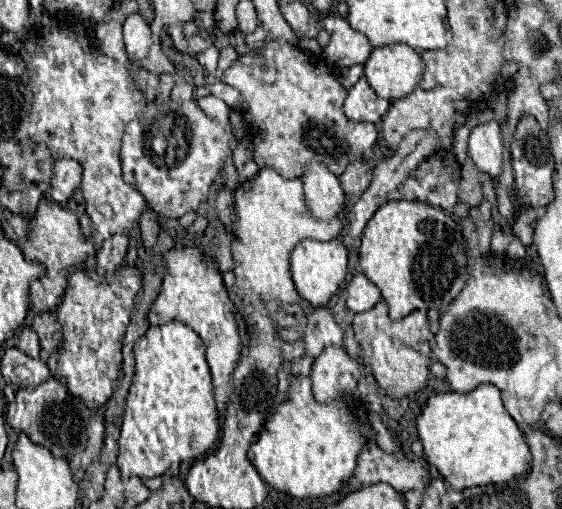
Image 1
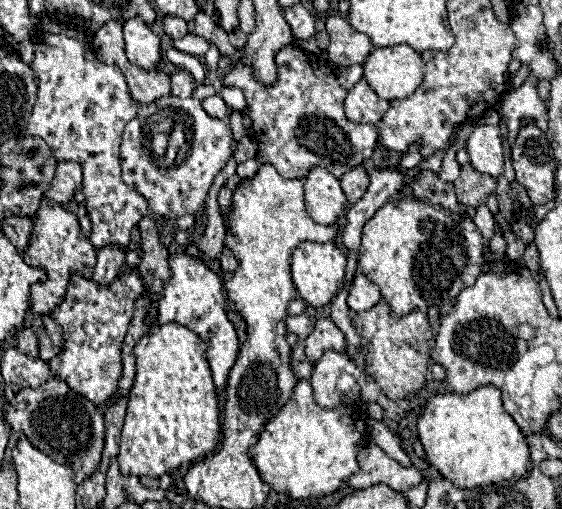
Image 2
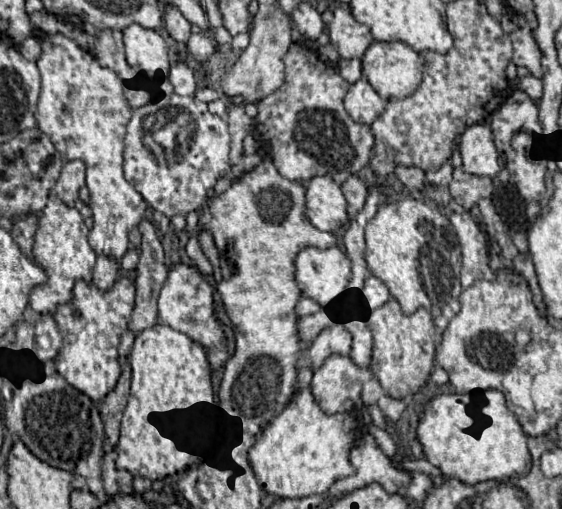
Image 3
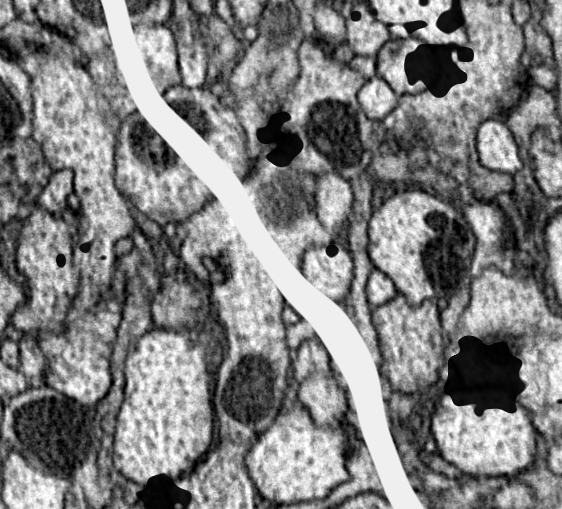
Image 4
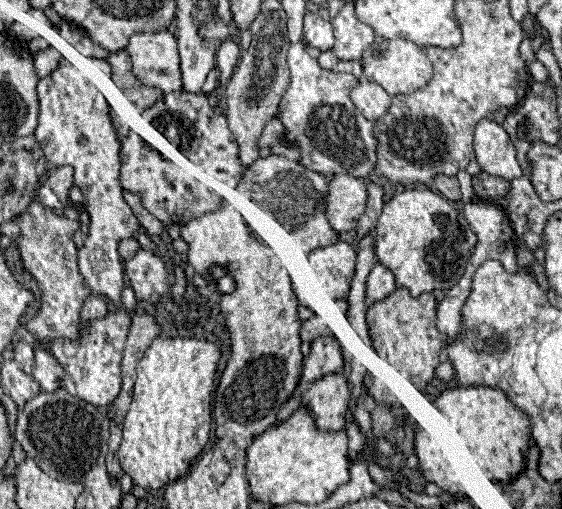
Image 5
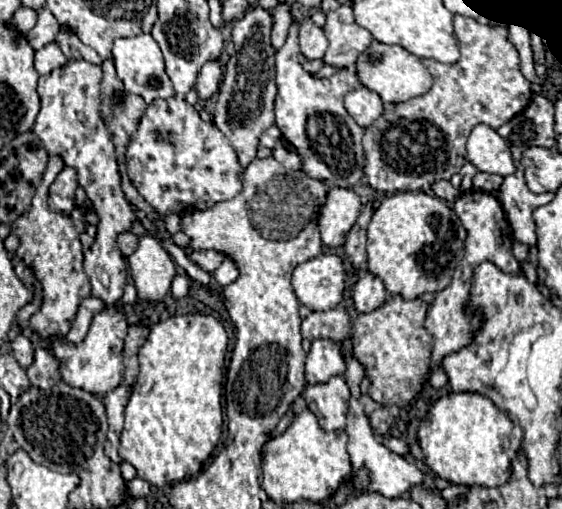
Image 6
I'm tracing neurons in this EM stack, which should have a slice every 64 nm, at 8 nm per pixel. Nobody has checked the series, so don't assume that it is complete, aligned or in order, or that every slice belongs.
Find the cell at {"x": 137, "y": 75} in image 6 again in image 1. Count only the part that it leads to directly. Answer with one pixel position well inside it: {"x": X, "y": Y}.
{"x": 137, "y": 32}

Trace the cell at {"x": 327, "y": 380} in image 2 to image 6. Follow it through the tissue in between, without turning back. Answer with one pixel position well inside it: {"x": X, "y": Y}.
{"x": 330, "y": 401}

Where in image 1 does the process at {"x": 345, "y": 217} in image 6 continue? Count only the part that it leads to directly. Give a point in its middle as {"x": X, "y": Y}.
{"x": 324, "y": 194}

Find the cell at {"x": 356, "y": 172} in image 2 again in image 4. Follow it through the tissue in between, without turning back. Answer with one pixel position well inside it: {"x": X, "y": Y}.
{"x": 363, "y": 192}

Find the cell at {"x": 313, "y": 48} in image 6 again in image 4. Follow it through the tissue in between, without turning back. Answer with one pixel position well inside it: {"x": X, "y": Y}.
{"x": 331, "y": 25}

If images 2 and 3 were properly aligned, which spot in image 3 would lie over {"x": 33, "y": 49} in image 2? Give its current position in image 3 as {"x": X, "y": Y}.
{"x": 30, "y": 43}

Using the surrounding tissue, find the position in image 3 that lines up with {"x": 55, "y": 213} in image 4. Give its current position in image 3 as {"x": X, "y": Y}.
{"x": 69, "y": 204}

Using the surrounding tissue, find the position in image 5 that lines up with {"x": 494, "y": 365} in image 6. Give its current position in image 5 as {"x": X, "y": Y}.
{"x": 501, "y": 360}

